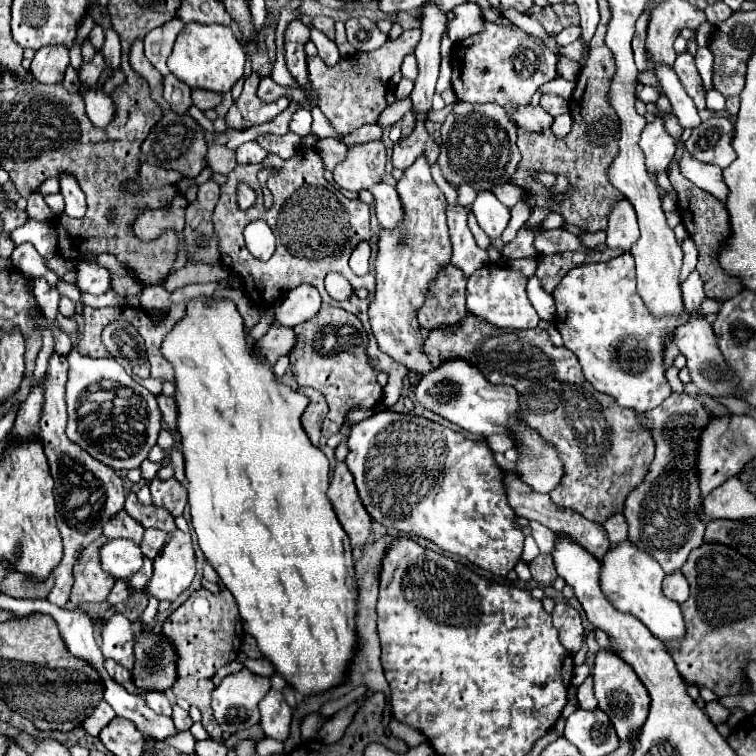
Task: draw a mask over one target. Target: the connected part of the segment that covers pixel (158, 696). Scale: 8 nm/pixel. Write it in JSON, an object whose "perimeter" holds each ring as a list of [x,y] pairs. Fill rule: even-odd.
{"perimeter":[[[147,692],[145,700],[147,700],[147,706],[151,710],[155,710],[157,714],[171,716],[171,704],[169,704],[169,700],[167,700],[165,694],[161,694],[161,692]]]}

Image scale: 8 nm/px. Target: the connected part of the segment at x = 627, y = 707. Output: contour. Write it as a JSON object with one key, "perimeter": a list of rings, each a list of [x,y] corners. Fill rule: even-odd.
{"perimeter":[[[601,650],[597,654],[593,678],[595,678],[595,698],[599,702],[599,708],[611,718],[619,740],[621,742],[631,740],[633,750],[635,750],[639,732],[643,728],[643,722],[647,720],[647,712],[649,712],[649,704],[651,704],[647,688],[641,684],[639,678],[635,678],[635,672],[631,670],[631,666],[627,666],[623,660],[619,660],[609,650]]]}

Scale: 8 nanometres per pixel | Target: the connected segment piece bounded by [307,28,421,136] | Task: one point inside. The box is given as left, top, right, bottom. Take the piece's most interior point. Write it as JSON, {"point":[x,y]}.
{"point":[351,94]}

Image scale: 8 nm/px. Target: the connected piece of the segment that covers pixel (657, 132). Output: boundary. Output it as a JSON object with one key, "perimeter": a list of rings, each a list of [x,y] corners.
{"perimeter":[[[655,120],[645,126],[641,140],[639,140],[641,150],[645,152],[645,166],[647,172],[651,174],[661,174],[667,170],[673,154],[675,154],[675,144],[671,136],[663,128],[663,120]]]}

